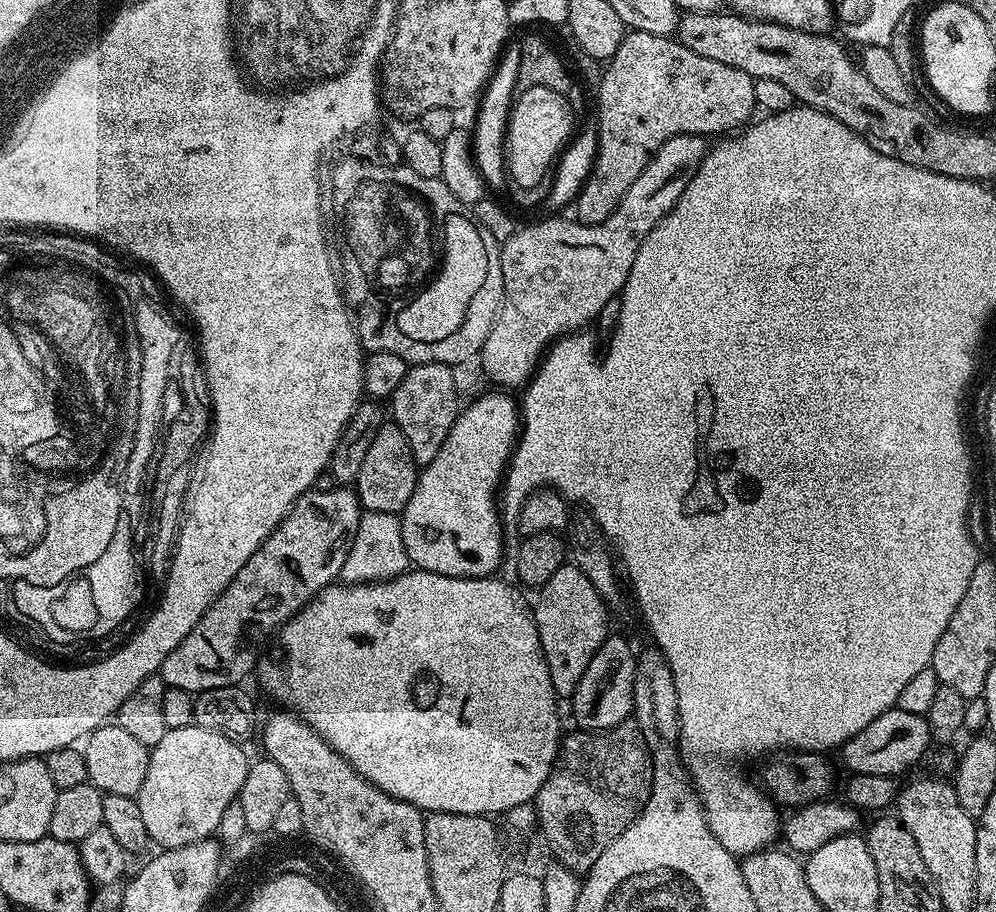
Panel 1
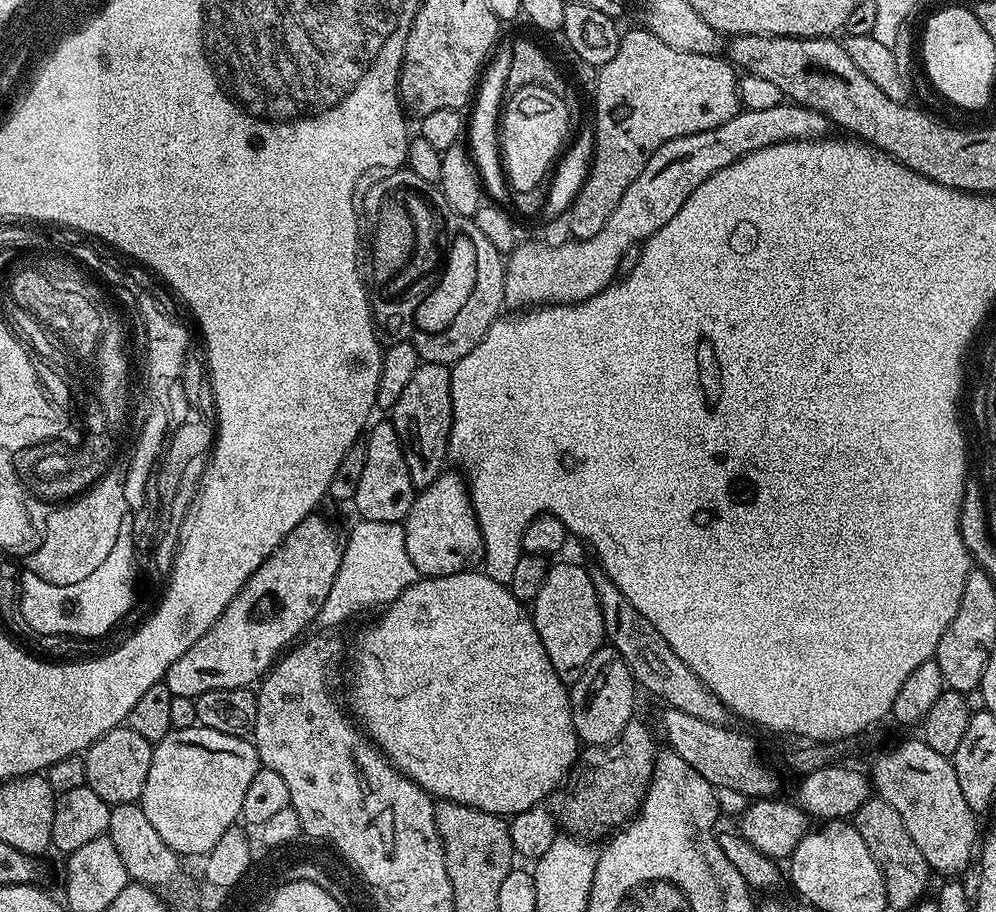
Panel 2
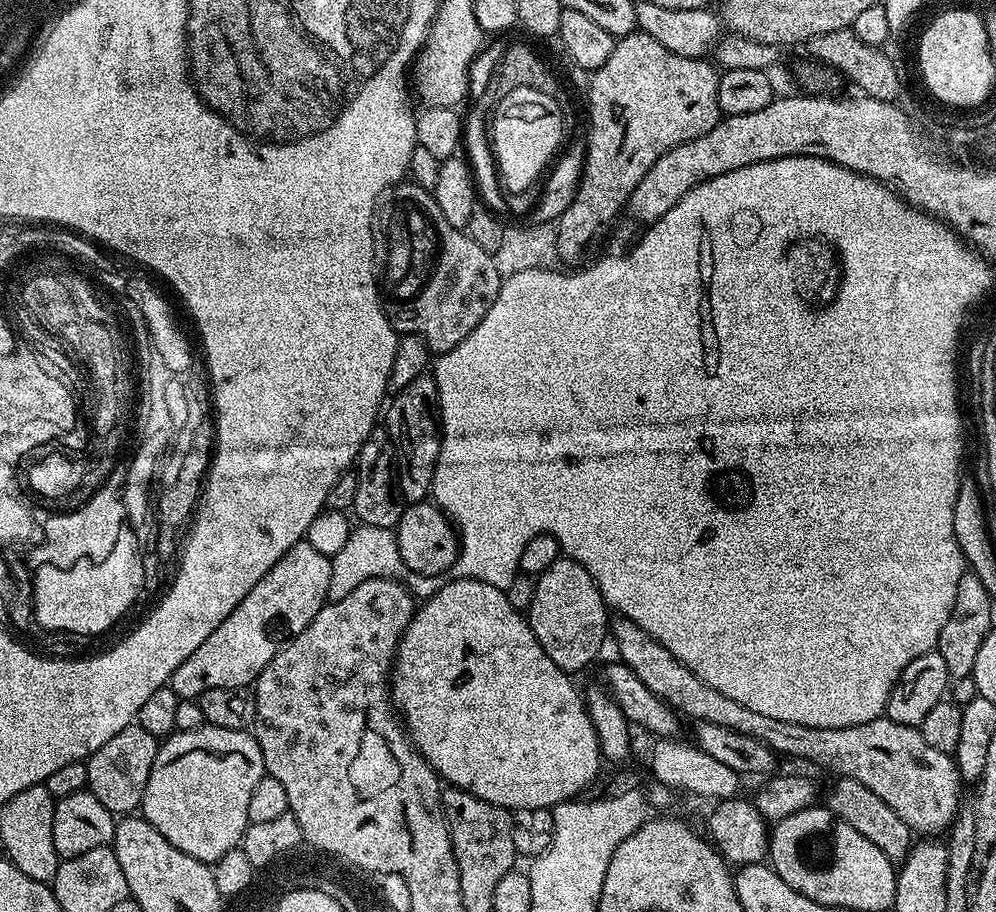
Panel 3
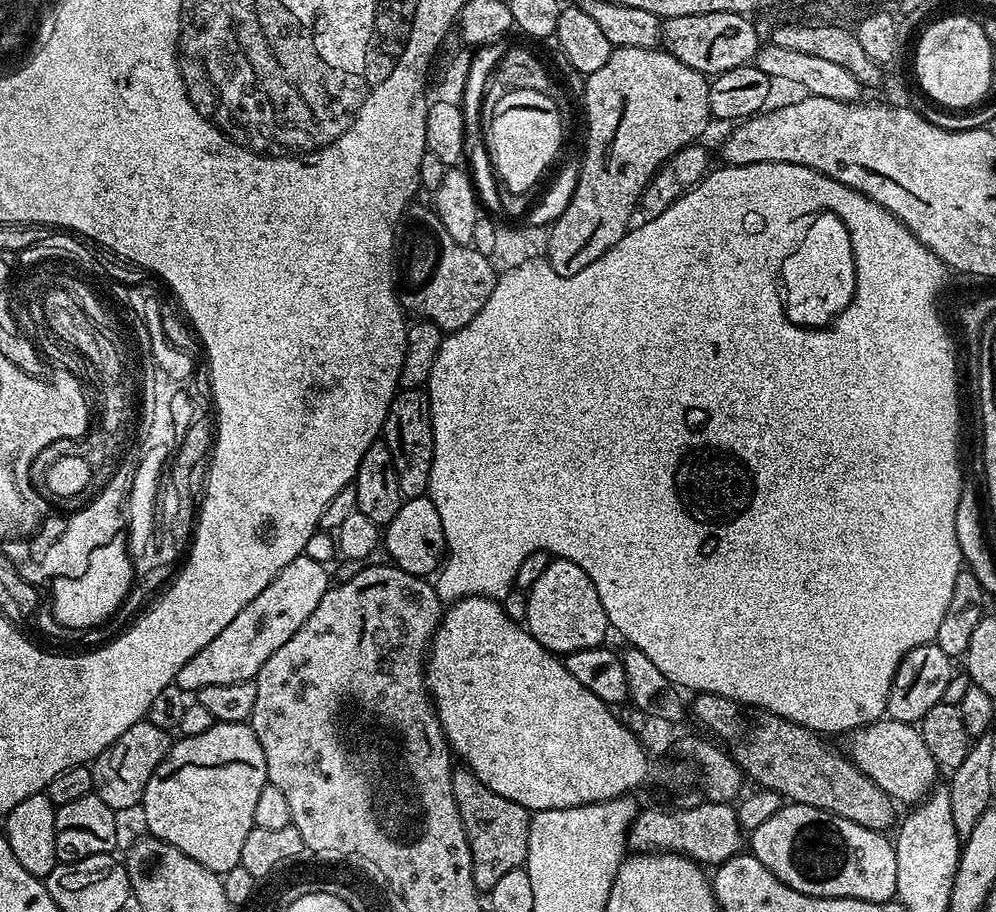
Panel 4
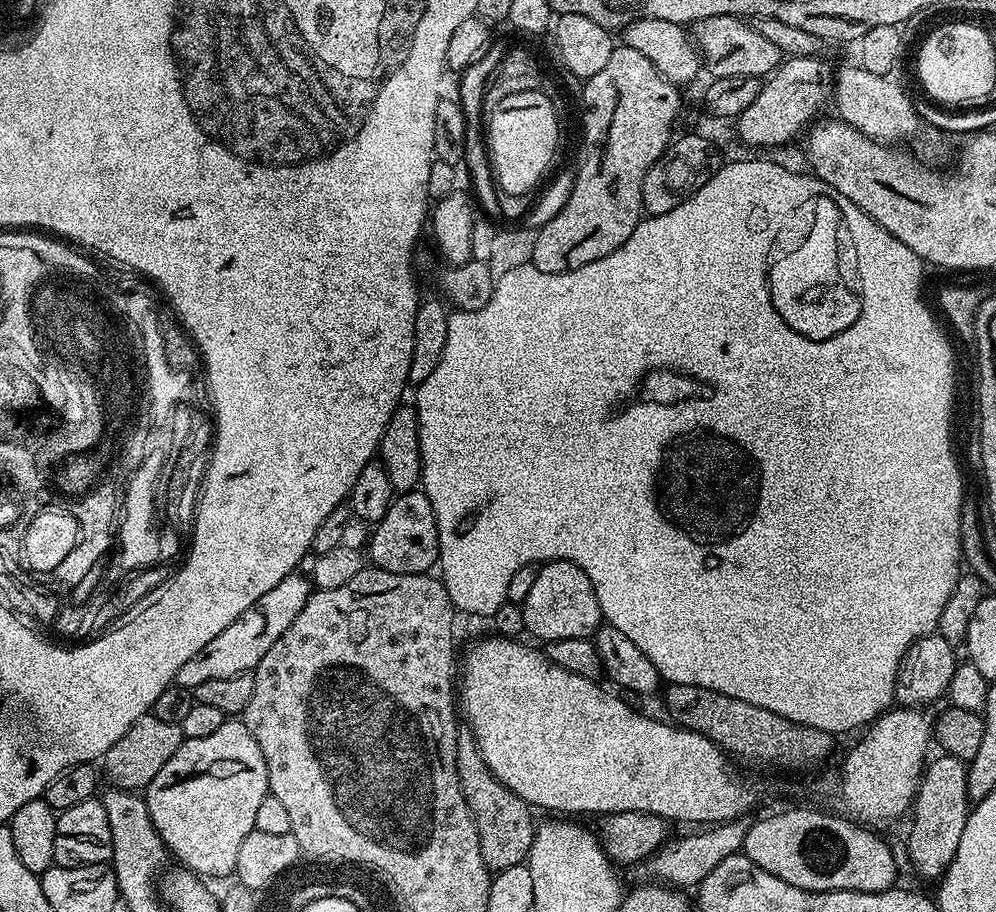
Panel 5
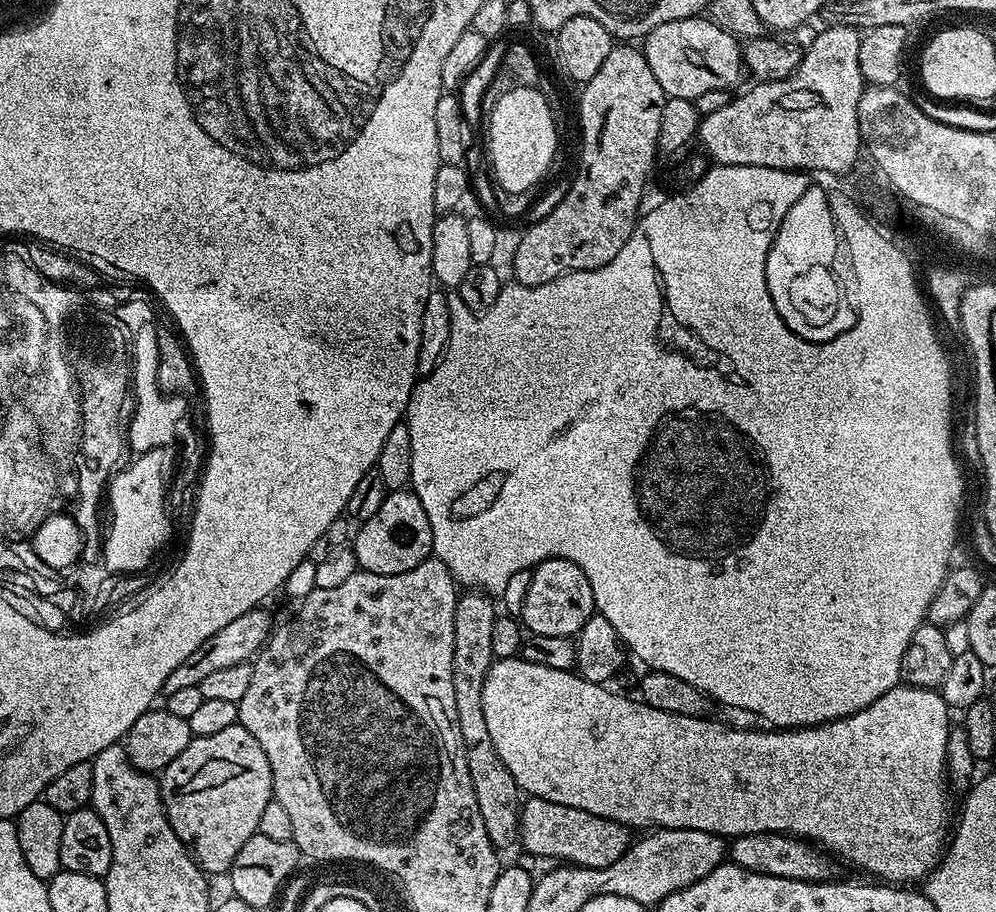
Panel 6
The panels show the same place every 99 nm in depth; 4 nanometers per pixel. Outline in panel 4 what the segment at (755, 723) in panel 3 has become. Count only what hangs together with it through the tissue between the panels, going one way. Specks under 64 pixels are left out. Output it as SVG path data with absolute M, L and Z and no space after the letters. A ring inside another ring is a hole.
M881 718L855 729L847 740L848 759L858 766L858 770L862 770L862 774L882 786L882 790L886 790L886 794L891 796L893 801L901 805L904 803L908 804L907 806L915 806L937 787L938 765L917 725Z

